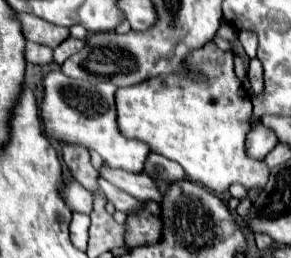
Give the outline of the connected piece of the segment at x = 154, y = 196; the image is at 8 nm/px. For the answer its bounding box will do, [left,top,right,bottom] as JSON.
[100,164,164,204]

